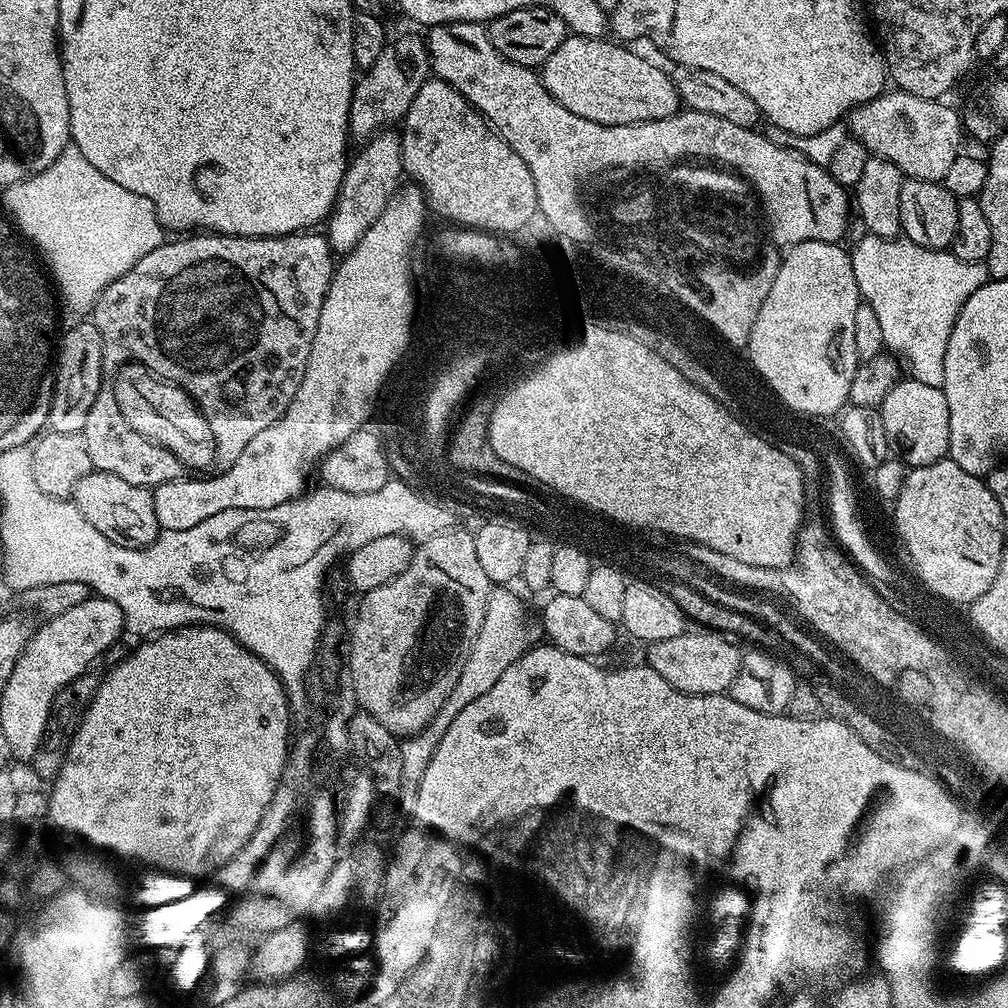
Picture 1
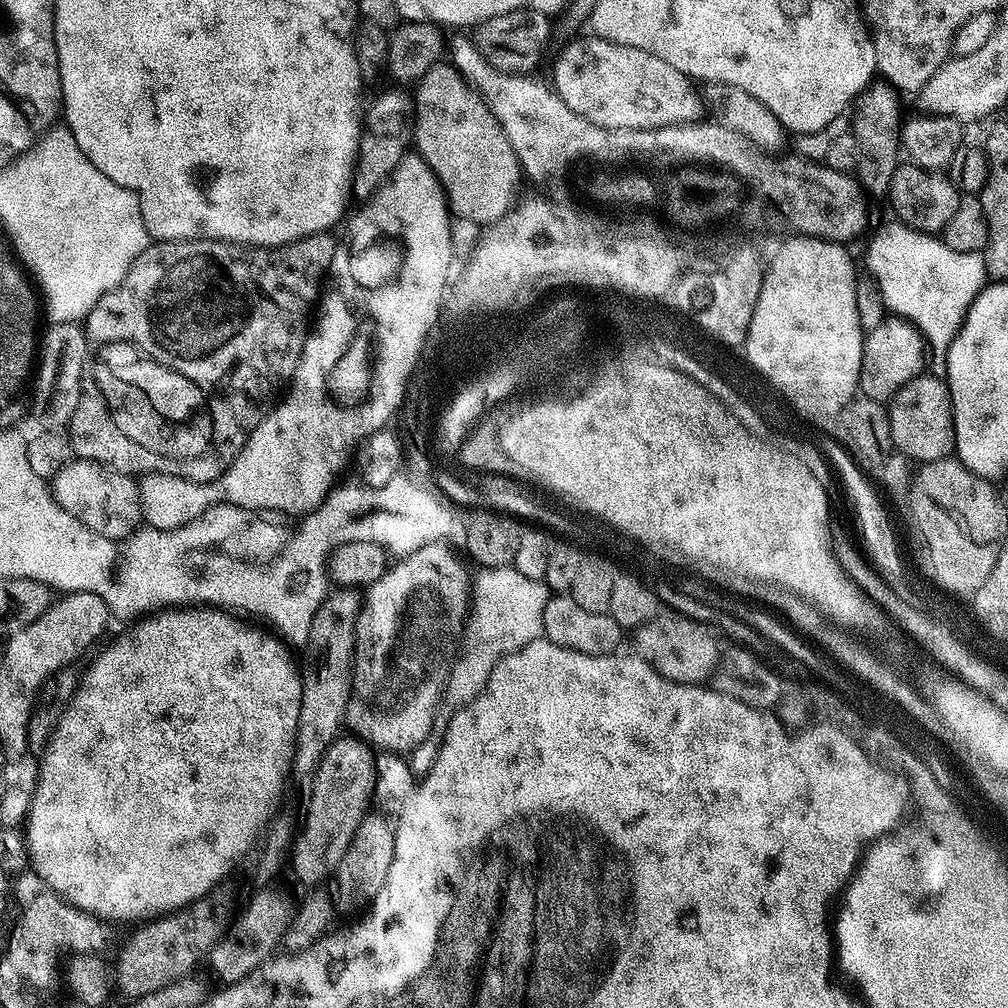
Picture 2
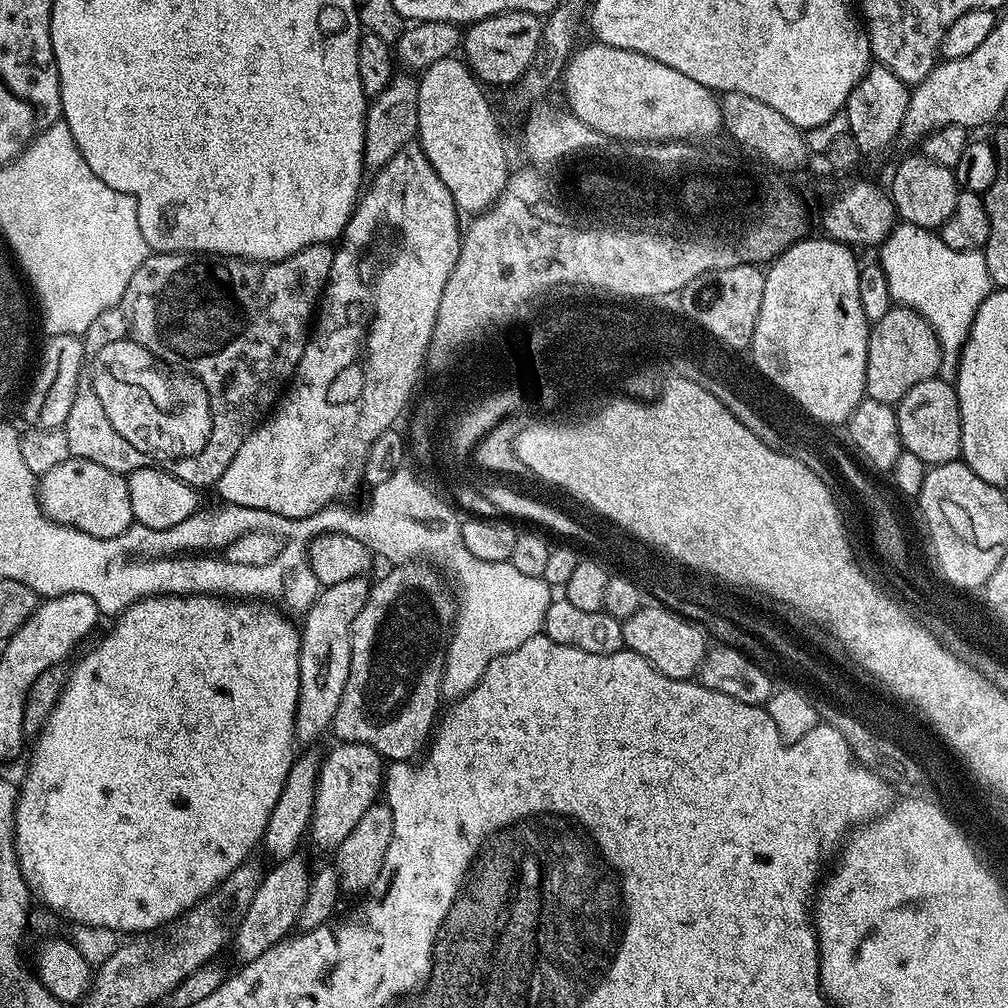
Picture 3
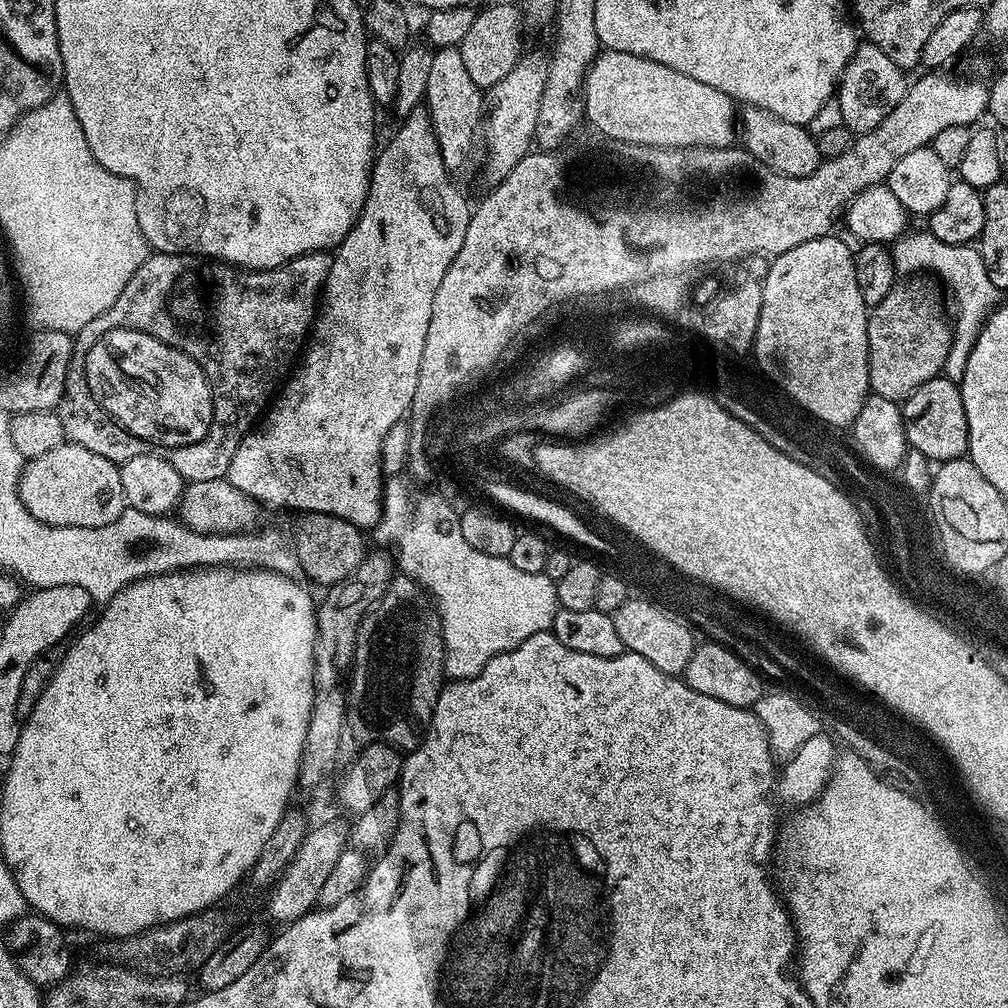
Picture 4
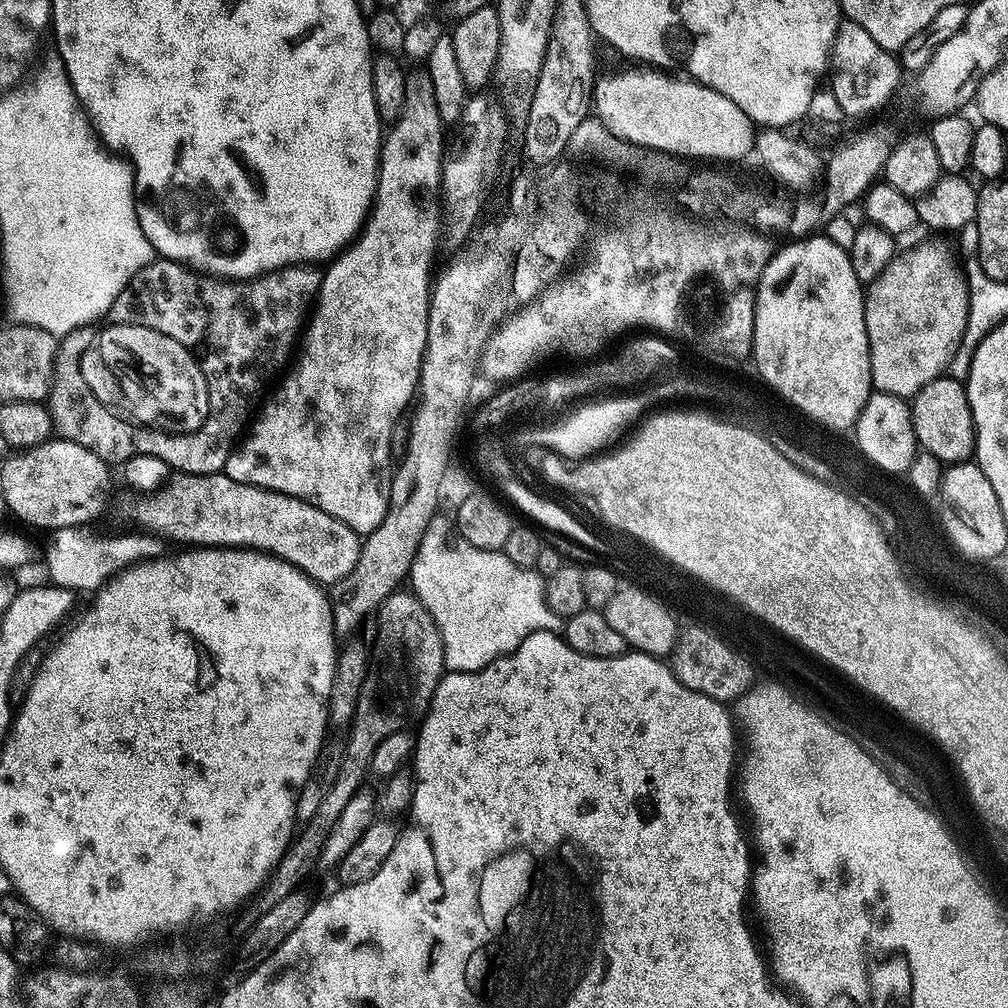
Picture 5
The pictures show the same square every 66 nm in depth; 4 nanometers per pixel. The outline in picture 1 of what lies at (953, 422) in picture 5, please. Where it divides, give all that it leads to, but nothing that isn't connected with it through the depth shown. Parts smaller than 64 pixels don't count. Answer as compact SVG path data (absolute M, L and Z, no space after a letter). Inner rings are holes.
M901 378L886 394L878 409L882 430L886 430L889 449L903 460L909 469L930 466L945 459L950 446L950 406L946 406L943 388L926 386L911 378Z

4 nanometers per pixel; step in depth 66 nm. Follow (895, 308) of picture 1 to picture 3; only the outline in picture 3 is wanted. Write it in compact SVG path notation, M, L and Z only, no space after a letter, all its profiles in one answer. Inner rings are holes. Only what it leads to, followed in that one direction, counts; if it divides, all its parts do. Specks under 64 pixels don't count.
M903 222L897 223L892 233L885 238L883 244L879 245L878 262L886 274L888 290L893 301L897 305L918 312L924 321L934 330L934 334L940 343L940 367L943 375L948 378L955 377L956 366L960 358L960 351L964 349L964 343L970 332L970 326L990 291L987 283L980 284L982 280L982 256L980 252L955 252L946 246L946 242L940 240L935 231L927 228L919 228L913 224Z

